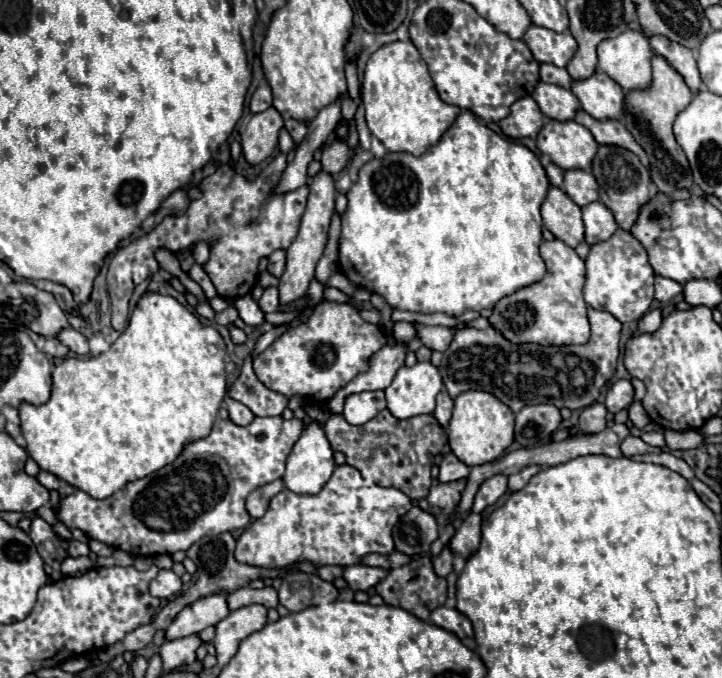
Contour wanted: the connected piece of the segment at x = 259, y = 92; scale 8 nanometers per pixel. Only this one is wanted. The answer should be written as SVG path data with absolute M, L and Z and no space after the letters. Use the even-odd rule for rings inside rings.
M262 82L250 98L250 110L256 114L256 112L264 112L270 106L272 106L272 90L266 82Z

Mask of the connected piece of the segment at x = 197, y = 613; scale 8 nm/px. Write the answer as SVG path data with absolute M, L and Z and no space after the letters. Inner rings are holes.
M216 592L186 606L166 628L166 640L176 640L182 636L196 634L208 626L216 626L230 614L226 598L226 592Z

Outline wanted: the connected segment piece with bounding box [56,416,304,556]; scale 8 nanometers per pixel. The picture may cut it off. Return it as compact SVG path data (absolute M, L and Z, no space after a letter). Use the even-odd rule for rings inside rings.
M282 416L274 418L254 418L250 426L236 426L232 420L216 420L210 436L190 442L184 446L182 454L168 466L160 468L154 474L148 474L140 480L128 482L124 488L114 492L104 500L96 500L82 490L60 498L56 516L68 528L80 528L92 540L100 540L112 548L120 548L134 556L156 556L156 554L174 554L178 550L188 550L202 536L214 536L250 524L250 514L246 510L246 496L272 480L284 476L286 458L304 430L302 420L292 418L284 420ZM232 456L232 470L226 460Z

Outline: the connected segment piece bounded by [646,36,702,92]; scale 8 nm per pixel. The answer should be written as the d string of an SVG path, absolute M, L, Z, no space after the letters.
M646 36L652 50L660 56L664 56L686 80L692 92L698 92L702 80L700 72L696 68L696 56L694 50L684 48L684 44L672 44L672 40L664 40L664 36Z

